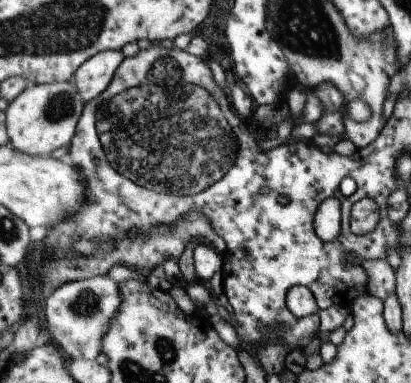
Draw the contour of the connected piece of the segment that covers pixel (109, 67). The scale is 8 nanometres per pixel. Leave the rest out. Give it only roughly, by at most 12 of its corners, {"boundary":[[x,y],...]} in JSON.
{"boundary":[[122,50],[89,58],[74,79],[86,103],[110,86]]}

